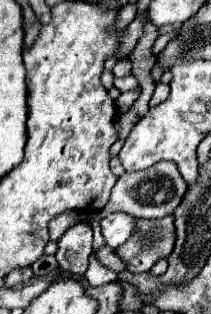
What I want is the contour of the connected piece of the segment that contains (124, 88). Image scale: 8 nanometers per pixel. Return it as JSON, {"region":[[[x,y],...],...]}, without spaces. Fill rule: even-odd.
{"region":[[[128,76],[128,78],[116,78],[114,80],[114,86],[120,90],[120,92],[132,92],[132,90],[138,90],[140,84],[134,76]]]}

